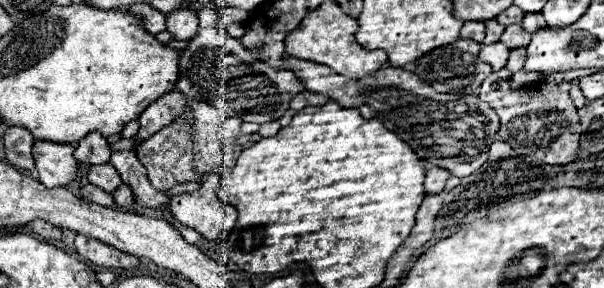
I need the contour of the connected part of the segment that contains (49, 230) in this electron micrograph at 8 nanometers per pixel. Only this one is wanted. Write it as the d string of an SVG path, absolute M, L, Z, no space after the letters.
M35 220L29 224L31 226L31 232L41 236L43 240L59 240L61 238L61 228L49 224L49 222L43 222L43 220Z

